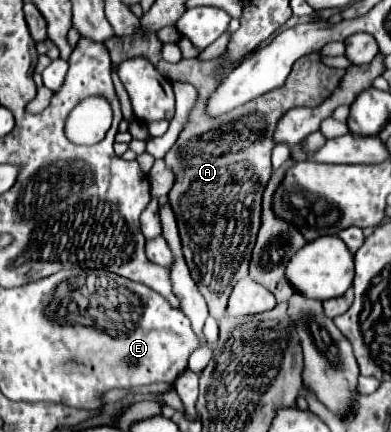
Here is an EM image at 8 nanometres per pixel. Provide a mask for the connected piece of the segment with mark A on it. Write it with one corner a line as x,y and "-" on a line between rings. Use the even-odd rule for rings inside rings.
143,28
131,36
109,38
105,46
111,52
111,60
117,64
143,54
161,74
165,74
165,78
189,82
197,88
197,102
189,112
177,142
165,156
167,166
175,172
169,204
179,224
183,254
191,276
207,300
209,314
215,320
221,320
233,286
249,272
249,258
255,246
257,228
261,224
261,194
271,176
273,130
287,110
295,106
317,108
323,100
327,100
343,80
345,70
325,66
319,54
313,52
293,64
293,70
281,88
257,96
229,114
209,118
205,114
205,102
209,94
223,82
221,78
215,78
219,58
209,62
199,62
193,58
169,64
161,58
163,44
159,42
157,34
-
221,214
225,214
225,218
221,218

